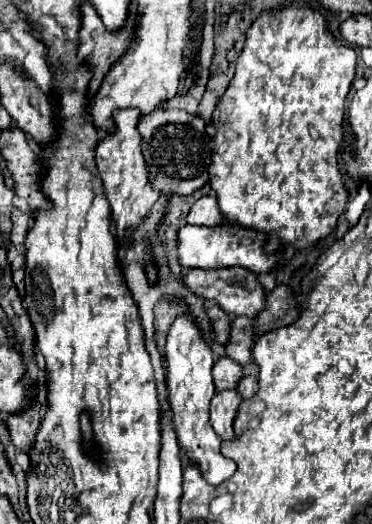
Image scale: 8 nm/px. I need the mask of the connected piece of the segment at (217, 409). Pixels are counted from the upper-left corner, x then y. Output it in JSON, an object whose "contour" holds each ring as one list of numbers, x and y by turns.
{"contour":[[237,390,217,392,211,400,211,426,221,440,235,440,233,420,237,416,237,408,241,404,241,396]]}

